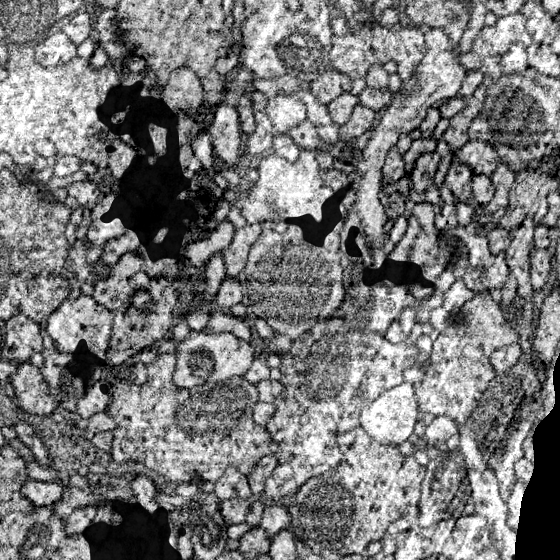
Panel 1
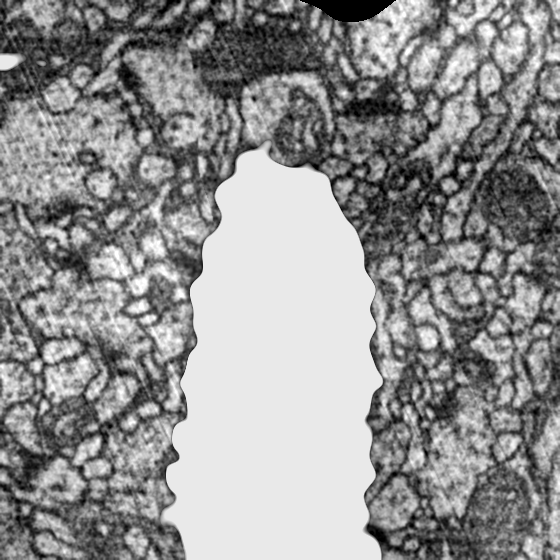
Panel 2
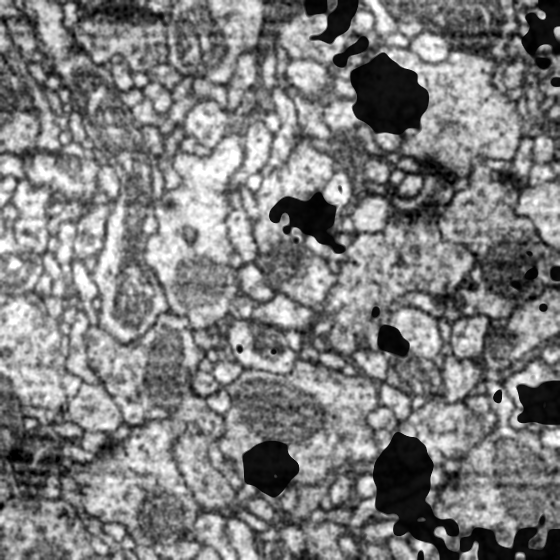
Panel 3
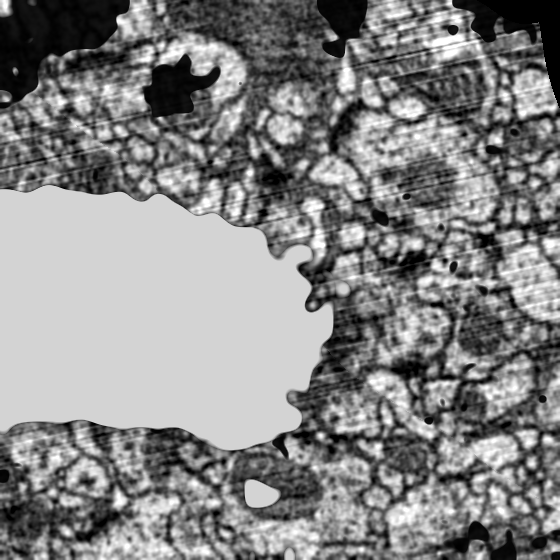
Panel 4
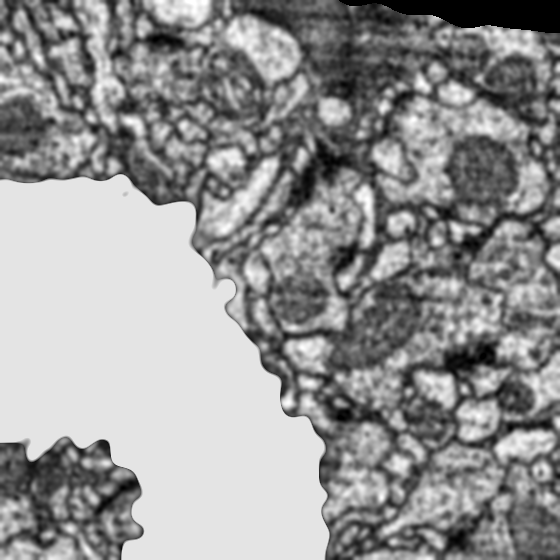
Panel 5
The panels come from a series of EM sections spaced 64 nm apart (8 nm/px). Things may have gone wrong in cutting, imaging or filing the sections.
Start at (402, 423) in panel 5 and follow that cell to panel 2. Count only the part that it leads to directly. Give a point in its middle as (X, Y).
(123, 389)

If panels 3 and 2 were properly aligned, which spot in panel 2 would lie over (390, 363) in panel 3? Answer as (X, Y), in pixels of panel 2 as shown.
(93, 410)

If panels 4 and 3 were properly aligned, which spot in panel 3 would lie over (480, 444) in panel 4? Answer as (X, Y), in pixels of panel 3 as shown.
(509, 378)

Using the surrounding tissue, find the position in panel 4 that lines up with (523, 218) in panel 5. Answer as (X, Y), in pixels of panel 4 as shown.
(471, 227)

